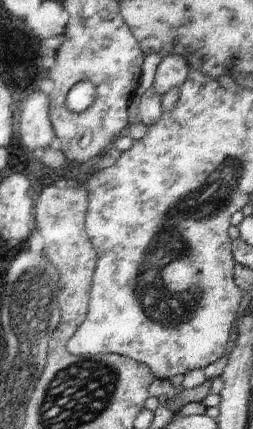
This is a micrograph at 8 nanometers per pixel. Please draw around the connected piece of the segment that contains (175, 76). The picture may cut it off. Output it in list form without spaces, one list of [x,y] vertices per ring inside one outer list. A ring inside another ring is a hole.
[[[167,56],[162,58],[155,74],[153,88],[162,96],[169,88],[185,84],[189,78],[190,66],[183,56]]]

